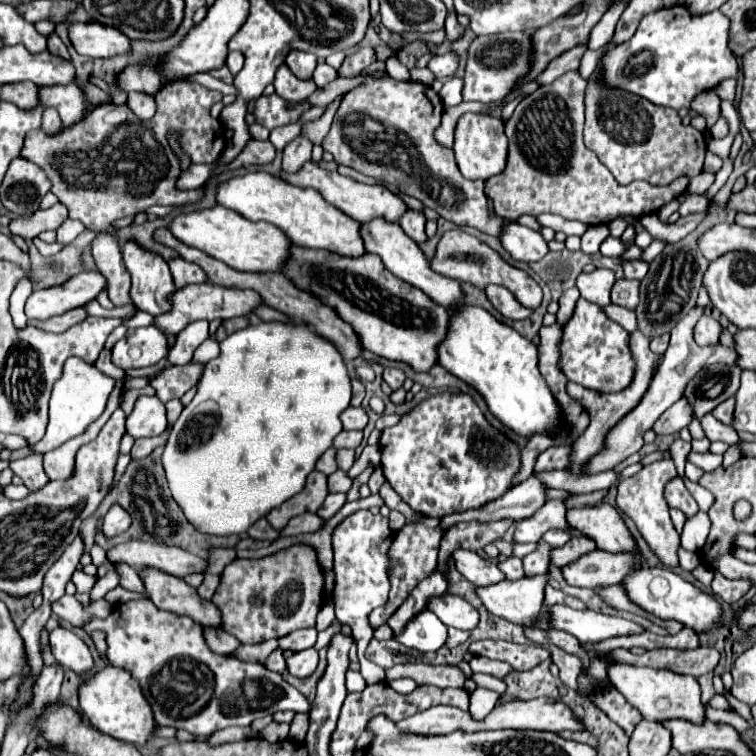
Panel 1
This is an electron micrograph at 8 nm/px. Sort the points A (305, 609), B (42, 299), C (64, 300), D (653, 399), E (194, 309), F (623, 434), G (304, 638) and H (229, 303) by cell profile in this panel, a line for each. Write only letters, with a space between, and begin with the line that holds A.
A
B C
D F
E H
G

